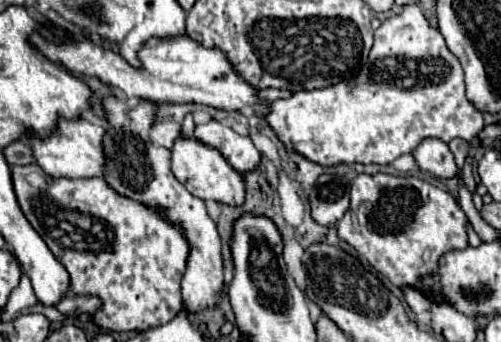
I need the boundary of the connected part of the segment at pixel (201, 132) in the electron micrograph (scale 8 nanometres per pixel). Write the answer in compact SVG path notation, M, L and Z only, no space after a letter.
M211 120L207 124L199 124L193 134L197 140L217 148L225 160L241 174L257 170L261 164L261 152L253 146L249 136L239 136L231 128L223 126L217 120Z

